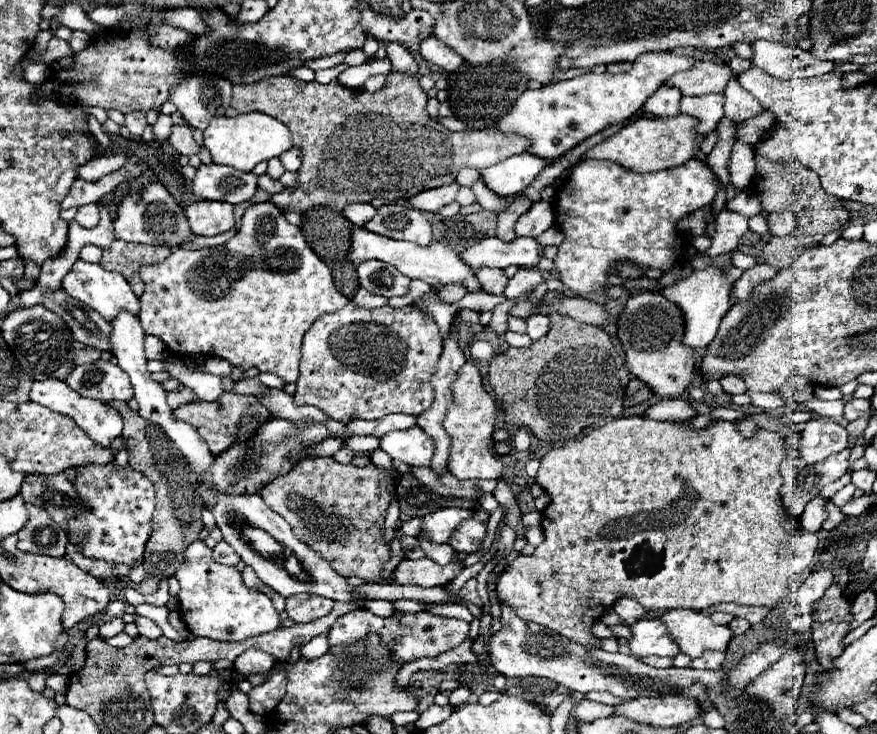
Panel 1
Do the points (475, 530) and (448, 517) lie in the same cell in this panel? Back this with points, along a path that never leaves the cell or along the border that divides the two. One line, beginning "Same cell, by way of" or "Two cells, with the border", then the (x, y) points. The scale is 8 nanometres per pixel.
Two cells, with the border (448, 543), (454, 531), (459, 529), (463, 522), (470, 521), (470, 519), (477, 516), (475, 508)

